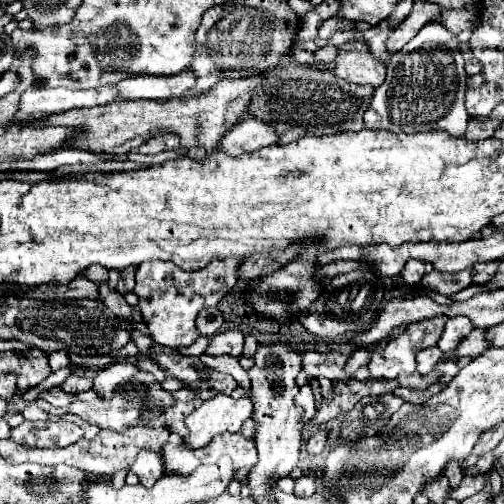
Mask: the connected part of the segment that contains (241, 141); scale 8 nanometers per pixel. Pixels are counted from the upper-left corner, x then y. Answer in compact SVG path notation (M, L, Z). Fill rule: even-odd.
M250 117L238 123L238 127L234 127L234 131L226 135L226 139L222 139L218 149L230 151L230 155L242 155L242 151L258 151L258 147L274 145L278 141L280 135L272 127L272 123Z

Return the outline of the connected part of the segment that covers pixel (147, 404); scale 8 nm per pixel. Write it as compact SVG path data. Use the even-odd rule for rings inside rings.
M138 371L132 381L138 381L138 383L146 383L148 387L148 393L144 395L144 389L136 387L136 391L142 391L142 393L134 393L134 391L122 391L120 387L114 391L114 397L112 399L106 399L102 405L100 405L100 427L110 427L114 431L124 431L126 427L130 425L146 425L146 427L164 427L166 425L166 419L164 419L164 413L166 409L170 409L170 405L174 405L174 397L164 391L150 373L144 373L144 371Z

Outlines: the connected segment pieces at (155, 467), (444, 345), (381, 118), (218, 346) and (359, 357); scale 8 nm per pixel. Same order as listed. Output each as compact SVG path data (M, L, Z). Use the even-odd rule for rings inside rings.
M140 451L136 463L132 465L132 471L138 475L144 487L152 487L164 475L162 457L152 451Z
M462 315L448 317L444 333L442 333L440 341L438 341L438 347L444 353L450 353L464 339L464 335L468 335L472 329L474 329L474 325L472 325L472 321L468 317L462 317Z
M434 21L422 27L422 31L408 41L402 51L390 57L386 81L374 91L364 123L368 129L392 129L406 133L444 129L454 137L462 137L468 125L464 91L466 71L462 53L458 51L458 39L440 21Z
M226 331L226 333L214 335L204 353L206 355L242 357L242 345L244 345L244 335L240 331Z
M356 349L354 353L352 353L352 357L346 361L345 371L348 378L354 378L354 374L360 367L364 367L364 365L368 365L368 361L370 361L370 355L366 355L366 351L360 351L360 349Z

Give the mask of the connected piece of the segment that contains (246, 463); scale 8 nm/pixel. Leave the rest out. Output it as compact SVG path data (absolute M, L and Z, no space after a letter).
M240 433L216 435L206 447L196 449L194 453L202 463L216 463L222 455L230 455L236 469L240 467L250 469L258 461L258 455L254 451L254 441L242 437Z

